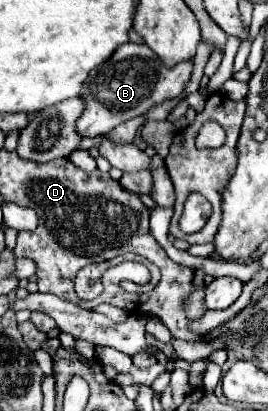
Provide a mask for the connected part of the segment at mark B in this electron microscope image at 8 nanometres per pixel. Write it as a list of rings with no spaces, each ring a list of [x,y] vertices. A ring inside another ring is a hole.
[[[125,42],[121,44],[113,56],[103,62],[99,68],[93,68],[89,78],[83,82],[81,100],[83,112],[75,122],[75,130],[81,138],[97,138],[109,134],[115,126],[145,114],[149,108],[165,102],[181,98],[183,90],[191,82],[193,58],[183,60],[175,66],[167,66],[147,44]]]

